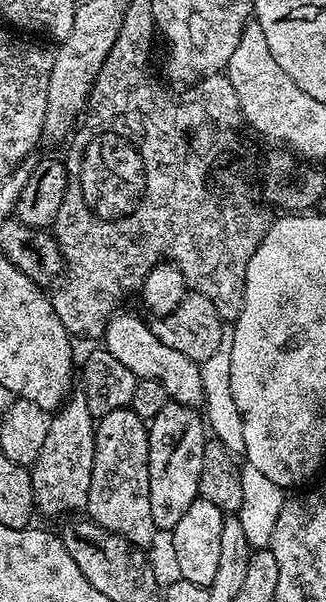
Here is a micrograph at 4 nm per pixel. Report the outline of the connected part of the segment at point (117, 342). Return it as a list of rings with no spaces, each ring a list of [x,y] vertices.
[[[114,314],[104,325],[103,347],[118,358],[138,379],[154,379],[167,389],[170,400],[184,407],[200,408],[205,401],[203,377],[198,363],[163,345],[152,326],[137,315]]]

